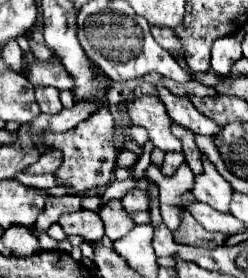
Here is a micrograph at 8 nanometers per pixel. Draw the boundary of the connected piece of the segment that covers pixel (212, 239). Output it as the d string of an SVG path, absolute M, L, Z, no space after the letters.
M182 212L182 222L174 232L174 242L198 246L198 248L218 248L224 246L224 242L230 238L228 234L220 232L206 232L198 220L192 218L190 212Z

